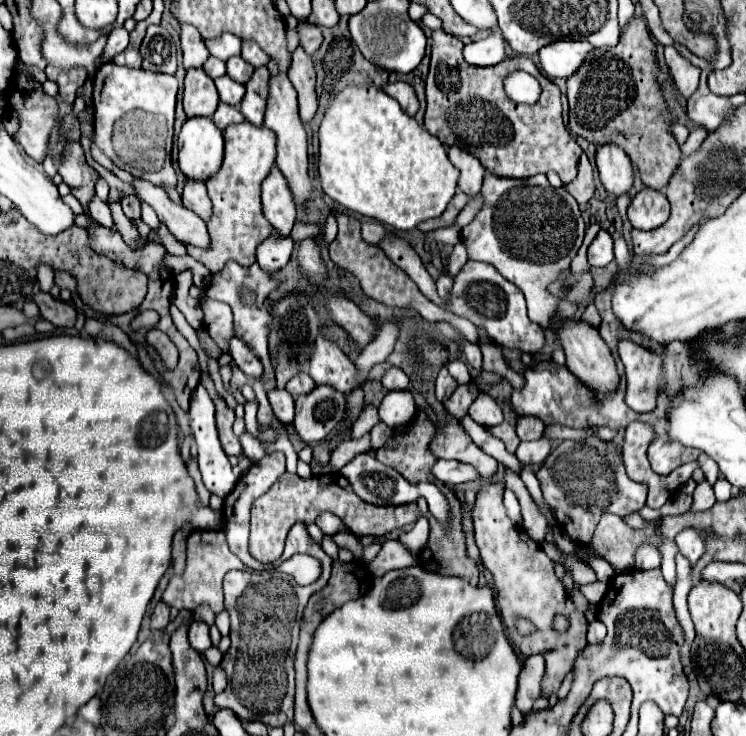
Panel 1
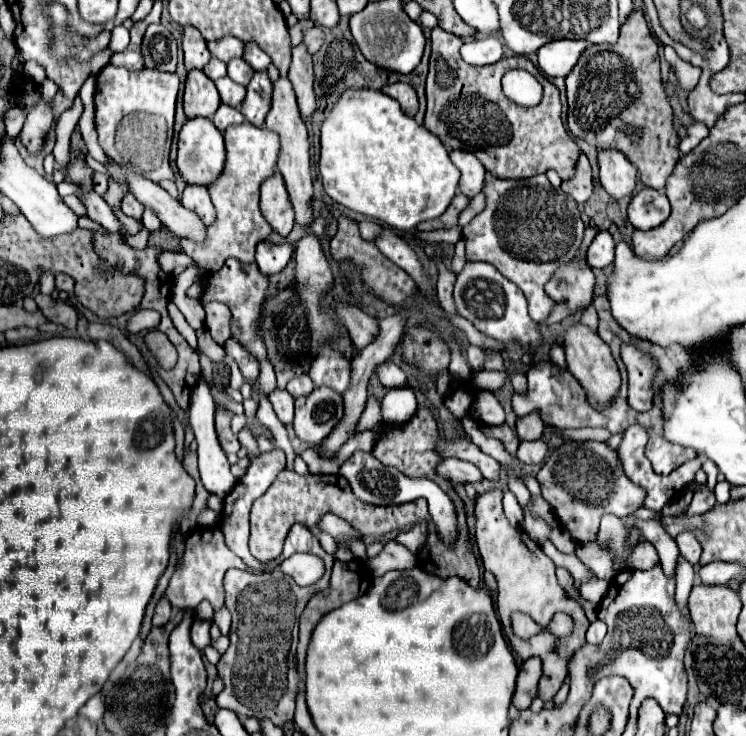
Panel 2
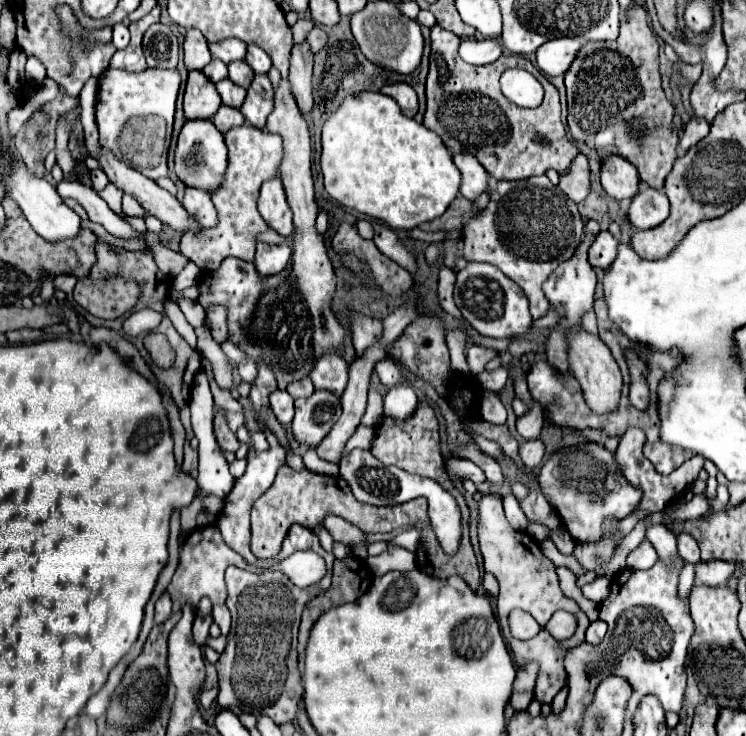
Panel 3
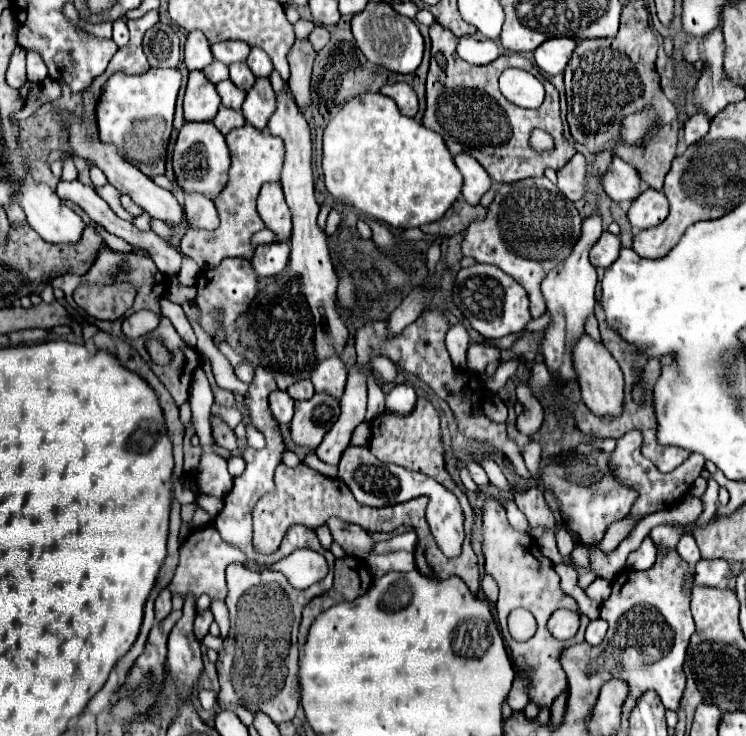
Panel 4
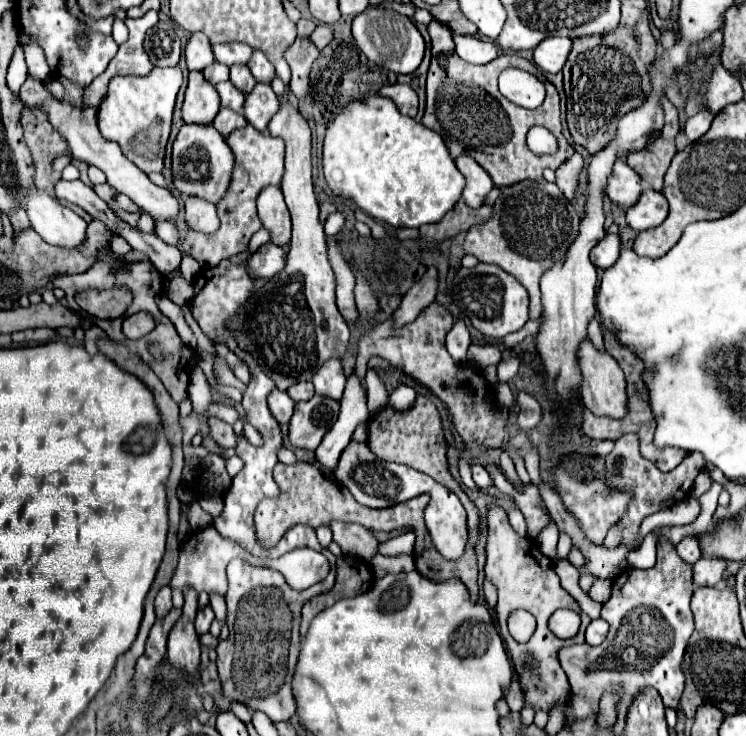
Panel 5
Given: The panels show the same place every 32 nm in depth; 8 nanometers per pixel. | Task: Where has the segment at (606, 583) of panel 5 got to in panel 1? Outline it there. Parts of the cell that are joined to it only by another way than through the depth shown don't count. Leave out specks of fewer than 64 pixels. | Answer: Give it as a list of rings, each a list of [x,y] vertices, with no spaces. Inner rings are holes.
[[[596,580],[596,582],[592,582],[592,584],[580,586],[580,592],[584,594],[584,598],[586,598],[588,602],[600,602],[600,600],[604,598],[606,590],[608,590],[608,584],[606,584],[606,582],[600,582],[600,580]]]

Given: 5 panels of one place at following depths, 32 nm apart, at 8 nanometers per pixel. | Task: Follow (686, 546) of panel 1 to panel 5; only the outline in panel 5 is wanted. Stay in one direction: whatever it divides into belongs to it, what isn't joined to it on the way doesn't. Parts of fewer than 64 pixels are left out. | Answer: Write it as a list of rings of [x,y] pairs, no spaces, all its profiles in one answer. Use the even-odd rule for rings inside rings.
[[[684,538],[682,542],[678,542],[676,544],[676,552],[688,564],[696,564],[700,560],[700,548],[698,548],[698,540],[696,538]]]

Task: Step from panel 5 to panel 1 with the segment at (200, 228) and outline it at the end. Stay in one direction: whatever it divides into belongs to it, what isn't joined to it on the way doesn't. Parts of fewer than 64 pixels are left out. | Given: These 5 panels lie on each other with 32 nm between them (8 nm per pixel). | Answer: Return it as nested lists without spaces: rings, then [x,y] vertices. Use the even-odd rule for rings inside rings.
[[[188,180],[184,186],[184,192],[182,192],[182,204],[186,208],[194,210],[204,222],[208,222],[212,216],[212,202],[208,198],[204,182],[190,182]]]

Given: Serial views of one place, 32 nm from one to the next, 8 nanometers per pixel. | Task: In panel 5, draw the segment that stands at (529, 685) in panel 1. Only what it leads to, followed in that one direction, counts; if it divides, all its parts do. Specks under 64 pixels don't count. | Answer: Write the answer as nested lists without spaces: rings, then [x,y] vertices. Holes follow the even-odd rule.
[[[516,678],[512,680],[512,684],[508,688],[504,688],[504,700],[508,702],[508,708],[512,712],[520,712],[524,708],[524,692]]]

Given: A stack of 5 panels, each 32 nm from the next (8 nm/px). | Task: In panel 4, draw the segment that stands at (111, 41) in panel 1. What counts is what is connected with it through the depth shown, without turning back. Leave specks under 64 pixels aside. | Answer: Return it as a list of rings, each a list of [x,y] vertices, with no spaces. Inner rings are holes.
[[[116,20],[114,22],[114,36],[112,36],[112,40],[118,46],[126,46],[126,42],[128,42],[128,28],[126,28],[124,20]]]

